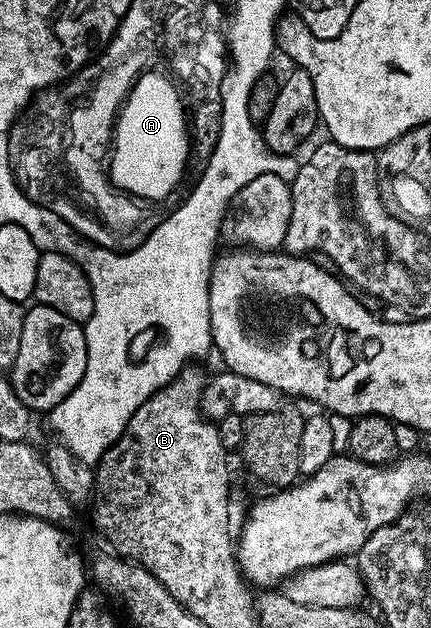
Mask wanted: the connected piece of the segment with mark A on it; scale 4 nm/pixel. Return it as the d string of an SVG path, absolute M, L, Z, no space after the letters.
M155 76L139 78L125 93L125 98L120 98L113 108L111 136L113 140L109 140L107 156L107 188L121 198L145 202L149 212L145 232L149 232L151 222L155 222L155 232L166 233L168 229L163 224L163 194L179 176L185 156L183 124L171 86Z

